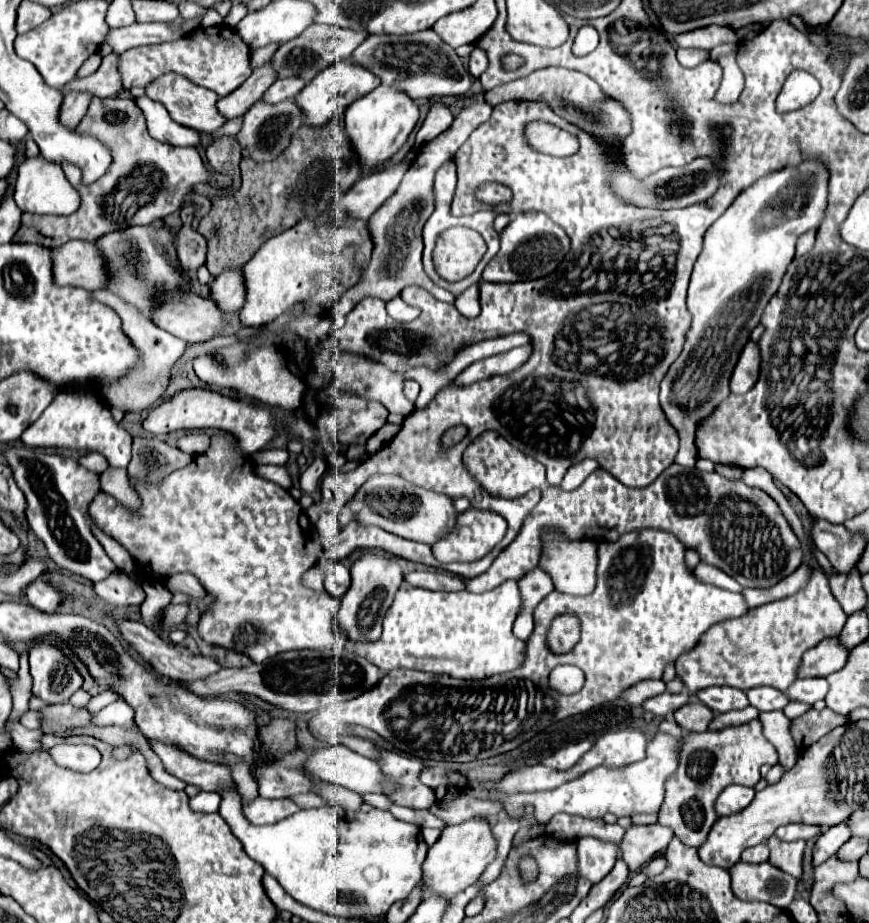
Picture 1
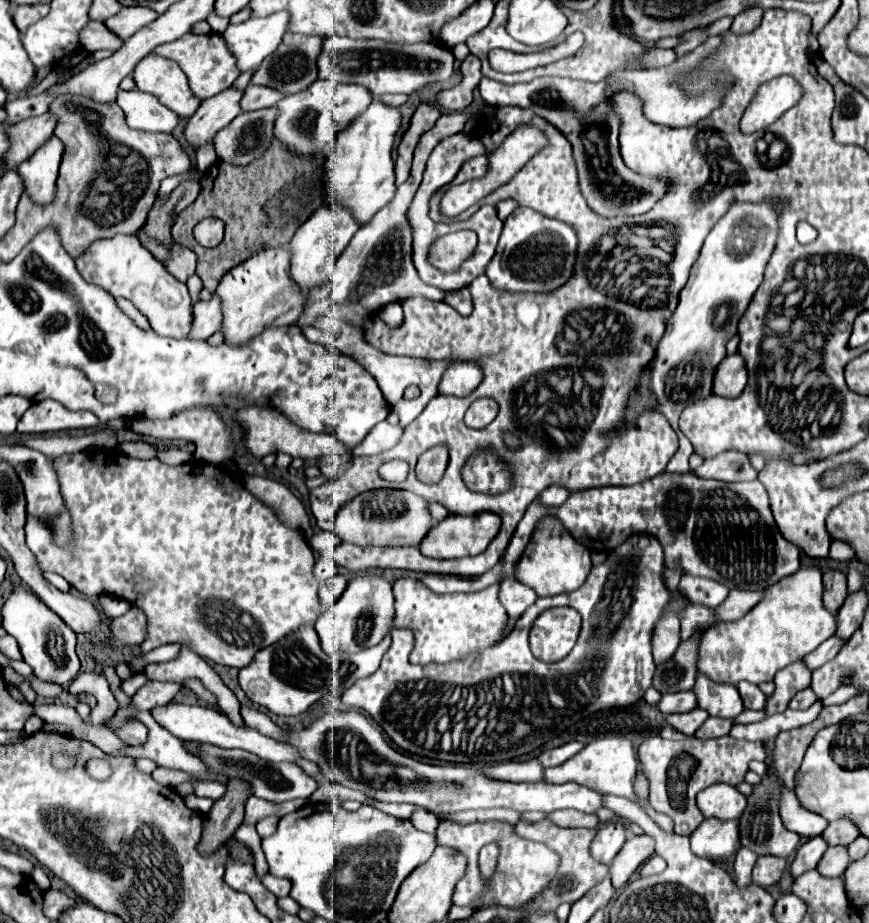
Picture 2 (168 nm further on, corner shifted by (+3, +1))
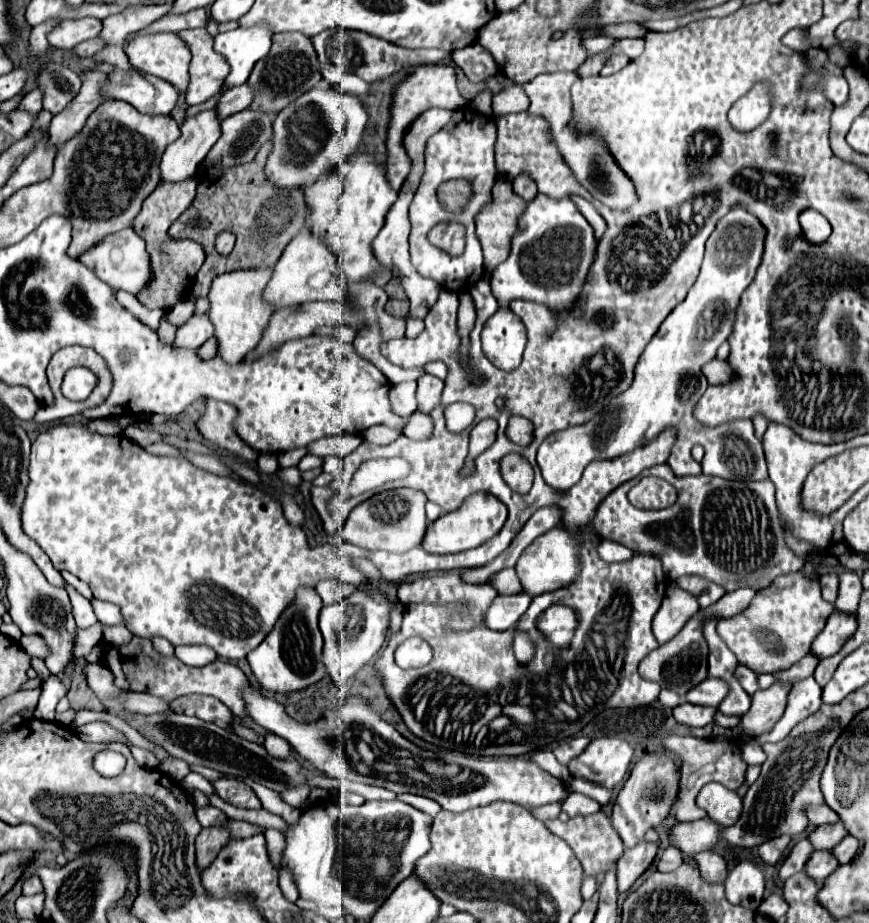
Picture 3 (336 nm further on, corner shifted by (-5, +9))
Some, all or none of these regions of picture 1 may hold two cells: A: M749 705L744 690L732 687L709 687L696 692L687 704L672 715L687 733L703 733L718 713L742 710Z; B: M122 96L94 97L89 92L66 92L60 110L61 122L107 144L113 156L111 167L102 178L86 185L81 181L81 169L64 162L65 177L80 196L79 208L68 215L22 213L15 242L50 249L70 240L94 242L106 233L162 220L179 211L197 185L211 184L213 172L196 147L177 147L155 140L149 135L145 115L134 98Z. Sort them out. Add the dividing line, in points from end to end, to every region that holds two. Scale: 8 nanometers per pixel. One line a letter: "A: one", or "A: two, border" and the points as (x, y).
A: two, border (694, 697), (702, 701), (716, 714)
B: two, border (93, 96), (86, 112), (76, 128)

